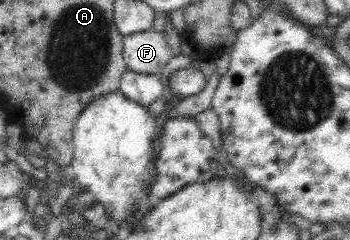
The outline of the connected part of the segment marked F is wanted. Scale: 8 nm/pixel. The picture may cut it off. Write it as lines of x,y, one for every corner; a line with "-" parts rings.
152,29
123,36
122,49
127,70
136,74
160,76
173,58
164,33

